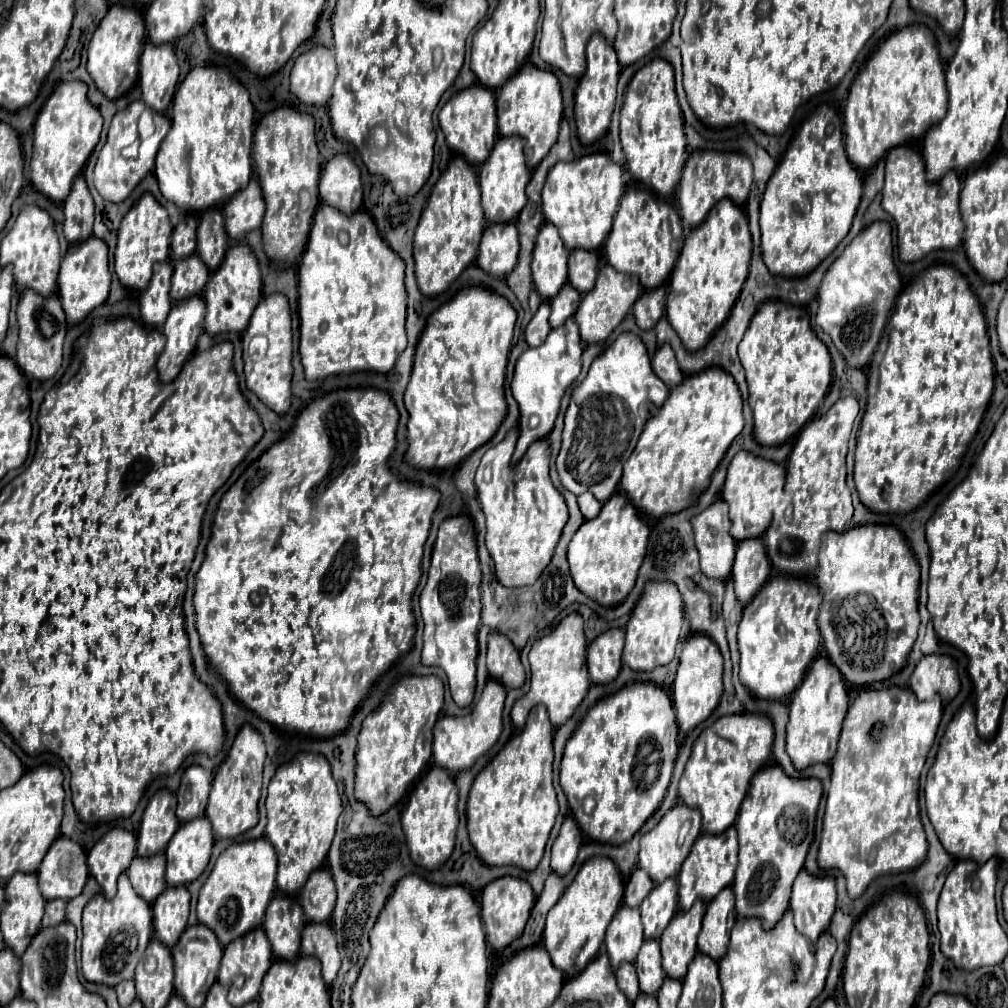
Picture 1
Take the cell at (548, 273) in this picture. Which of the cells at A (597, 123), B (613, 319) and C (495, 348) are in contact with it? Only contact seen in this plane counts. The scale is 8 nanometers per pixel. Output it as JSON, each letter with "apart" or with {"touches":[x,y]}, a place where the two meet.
{"A":"apart","B":"apart","C":"apart"}

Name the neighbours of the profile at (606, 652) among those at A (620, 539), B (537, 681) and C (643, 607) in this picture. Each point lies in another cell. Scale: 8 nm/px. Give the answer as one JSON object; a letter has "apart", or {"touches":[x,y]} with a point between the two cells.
{"A":"apart","B":{"touches":[586,664]},"C":{"touches":[623,647]}}

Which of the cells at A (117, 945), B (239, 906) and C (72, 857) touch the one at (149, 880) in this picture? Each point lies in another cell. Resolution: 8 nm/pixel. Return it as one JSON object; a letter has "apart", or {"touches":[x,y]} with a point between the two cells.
{"A":{"touches":[136,892]},"B":"apart","C":"apart"}

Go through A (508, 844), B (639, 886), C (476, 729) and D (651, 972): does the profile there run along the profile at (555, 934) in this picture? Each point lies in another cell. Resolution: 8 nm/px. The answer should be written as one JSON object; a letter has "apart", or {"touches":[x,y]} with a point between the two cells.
{"A":"apart","B":{"touches":[623,891]},"C":"apart","D":"apart"}

